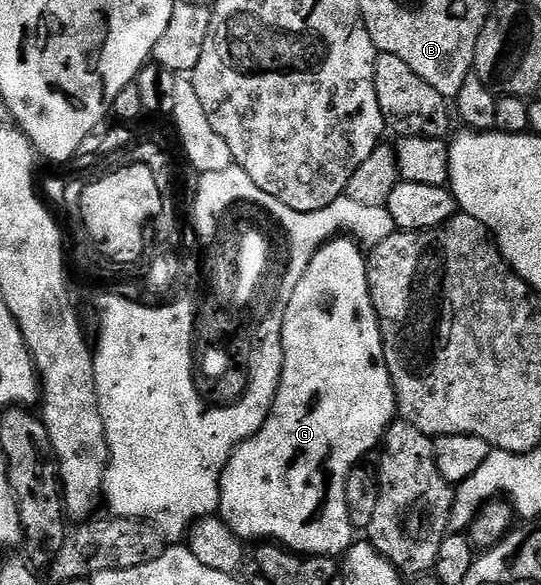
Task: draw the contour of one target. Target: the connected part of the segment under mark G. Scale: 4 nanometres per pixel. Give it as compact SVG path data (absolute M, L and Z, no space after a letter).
M335 237L315 251L314 256L310 259L310 264L301 272L302 276L299 277L298 284L288 292L288 309L280 317L280 330L284 345L284 369L276 393L276 401L262 428L234 450L228 465L222 470L220 502L218 502L220 518L243 541L249 541L249 539L273 541L300 555L333 555L335 557L341 556L349 549L350 544L355 542L356 529L350 524L348 505L346 504L346 478L352 468L359 466L361 459L358 458L368 454L373 447L375 450L386 438L386 430L389 429L391 423L395 422L398 415L398 398L394 395L394 386L386 368L382 330L378 324L378 314L372 305L366 261L367 256L364 254L363 248L353 238Z

